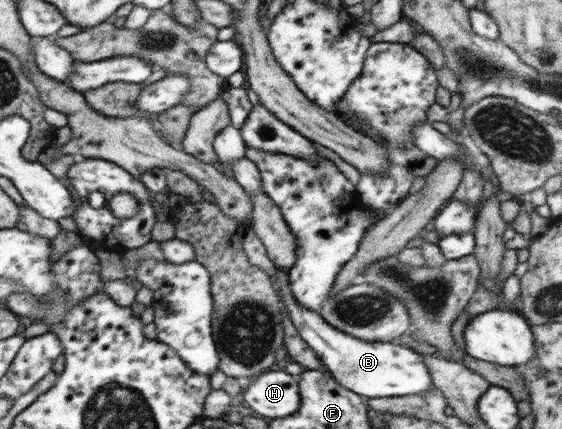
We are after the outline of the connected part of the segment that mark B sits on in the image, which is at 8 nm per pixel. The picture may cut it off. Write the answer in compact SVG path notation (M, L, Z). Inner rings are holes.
M275 267L275 269L278 271L278 275L276 276L278 281L273 283L279 292L278 299L281 299L288 309L292 323L297 328L297 331L299 331L299 335L303 338L303 341L317 353L317 357L321 359L321 363L329 371L328 375L337 381L341 387L345 387L345 389L349 389L349 391L353 391L353 393L357 393L361 397L399 397L423 392L434 385L431 373L429 373L429 369L427 369L427 365L423 361L423 355L419 355L415 350L407 348L406 345L402 345L398 341L370 342L369 340L353 337L335 329L335 327L331 327L319 313L309 311L295 301L293 293L291 293L288 287L287 272L281 269L281 267Z

